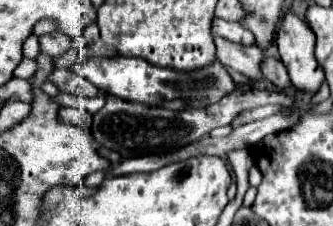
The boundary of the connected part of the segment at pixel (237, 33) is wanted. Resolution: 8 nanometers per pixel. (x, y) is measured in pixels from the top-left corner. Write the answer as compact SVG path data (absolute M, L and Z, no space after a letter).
M218 17L212 21L212 35L234 43L242 43L242 45L254 45L254 35L248 29L242 29L242 25L234 21L224 21Z

